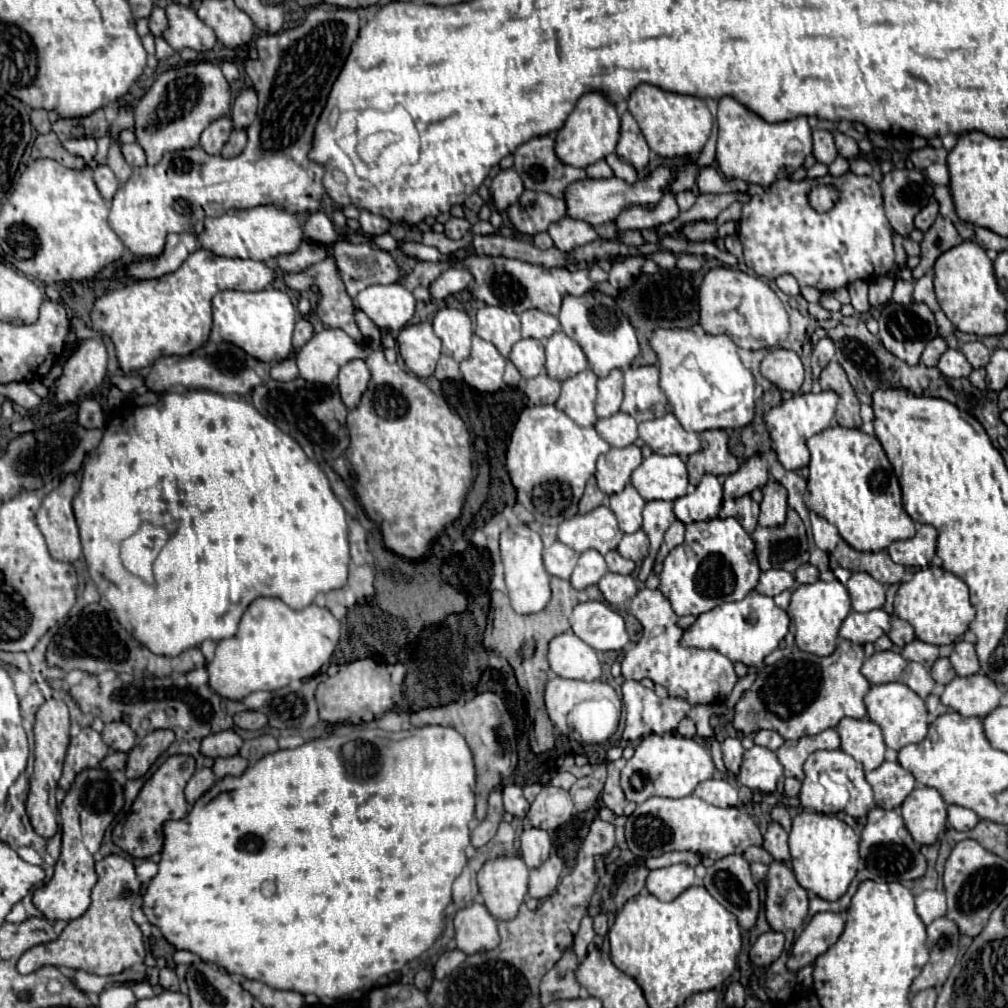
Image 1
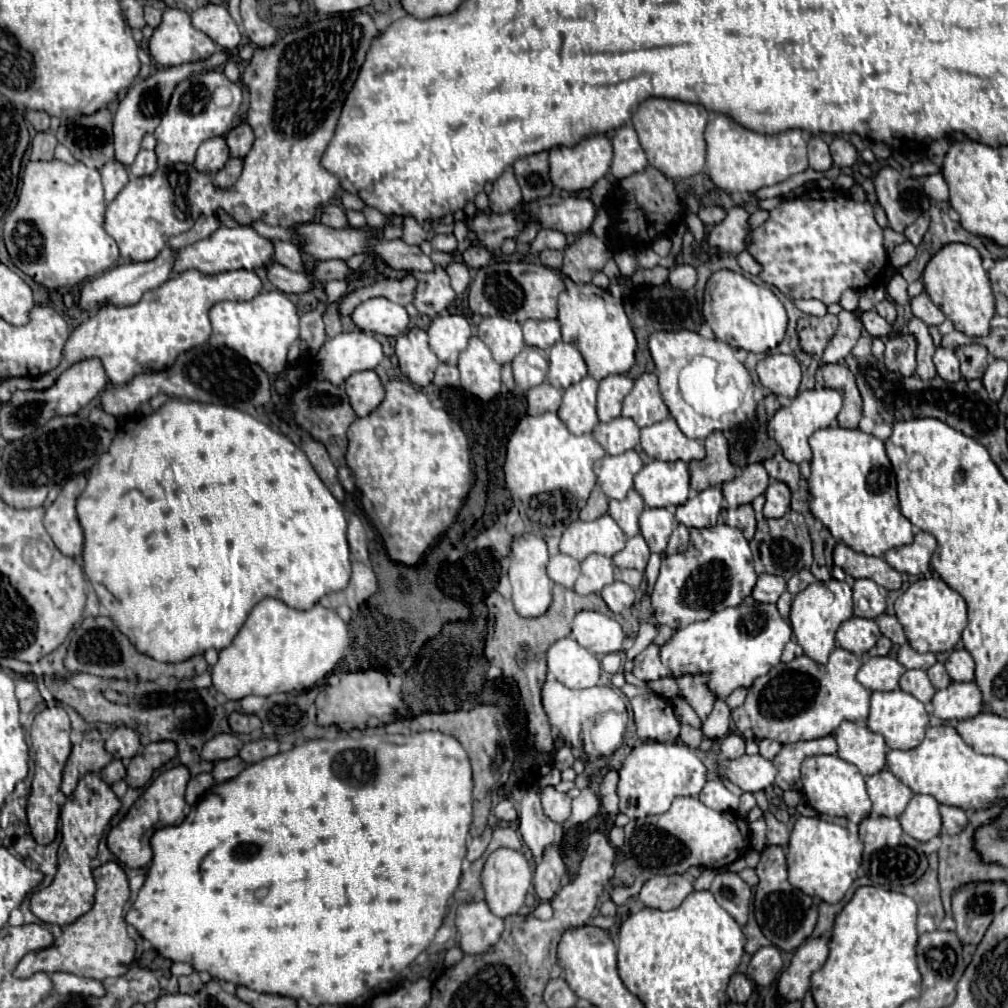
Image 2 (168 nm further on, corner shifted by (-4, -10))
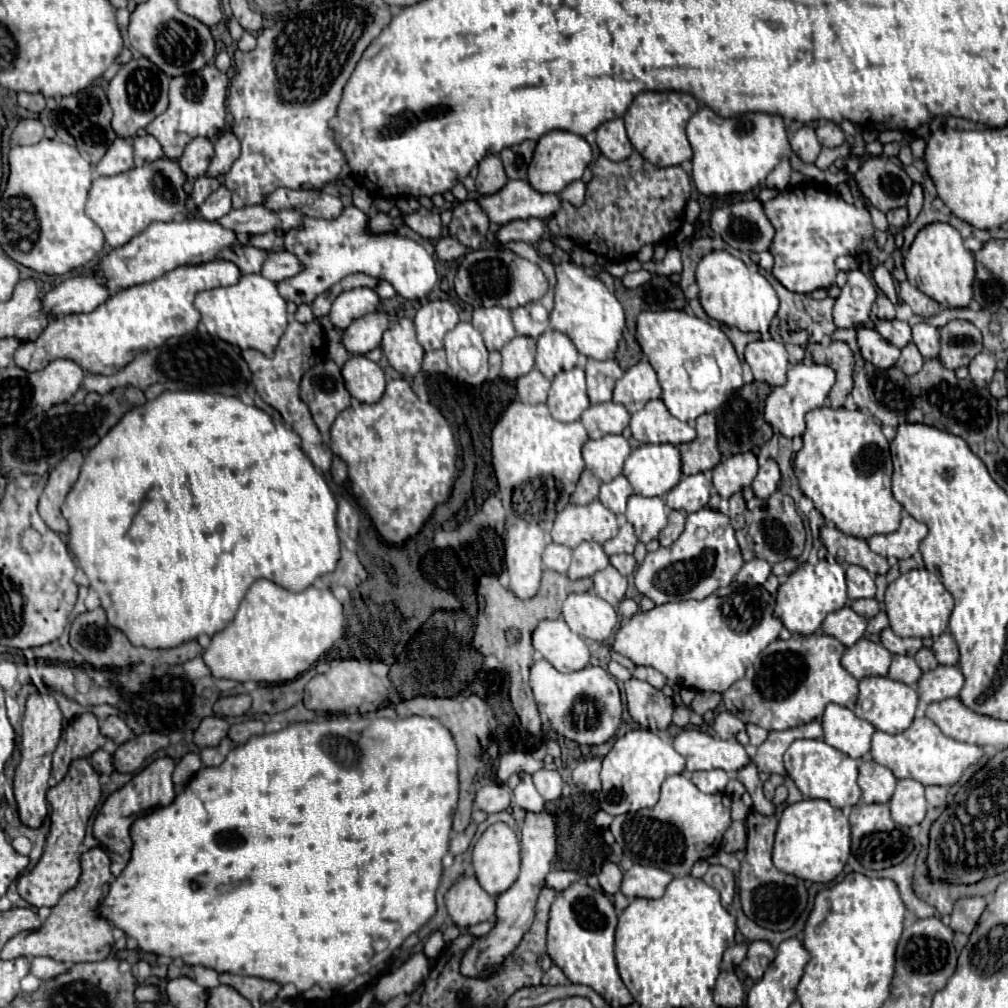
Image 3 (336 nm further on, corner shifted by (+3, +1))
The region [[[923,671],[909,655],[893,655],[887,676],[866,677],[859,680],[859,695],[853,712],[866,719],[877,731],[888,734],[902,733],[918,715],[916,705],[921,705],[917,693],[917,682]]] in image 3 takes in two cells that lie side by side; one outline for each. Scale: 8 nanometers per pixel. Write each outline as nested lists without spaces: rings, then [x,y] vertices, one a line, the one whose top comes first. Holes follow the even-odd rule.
[[[893,655],[887,677],[890,677],[893,681],[900,681],[906,683],[906,685],[916,687],[922,674],[923,671],[916,664],[914,658],[909,655]]]
[[[874,676],[859,680],[859,695],[853,712],[872,723],[877,731],[898,734],[908,729],[918,715],[916,705],[921,705],[916,687],[893,681],[887,676]]]

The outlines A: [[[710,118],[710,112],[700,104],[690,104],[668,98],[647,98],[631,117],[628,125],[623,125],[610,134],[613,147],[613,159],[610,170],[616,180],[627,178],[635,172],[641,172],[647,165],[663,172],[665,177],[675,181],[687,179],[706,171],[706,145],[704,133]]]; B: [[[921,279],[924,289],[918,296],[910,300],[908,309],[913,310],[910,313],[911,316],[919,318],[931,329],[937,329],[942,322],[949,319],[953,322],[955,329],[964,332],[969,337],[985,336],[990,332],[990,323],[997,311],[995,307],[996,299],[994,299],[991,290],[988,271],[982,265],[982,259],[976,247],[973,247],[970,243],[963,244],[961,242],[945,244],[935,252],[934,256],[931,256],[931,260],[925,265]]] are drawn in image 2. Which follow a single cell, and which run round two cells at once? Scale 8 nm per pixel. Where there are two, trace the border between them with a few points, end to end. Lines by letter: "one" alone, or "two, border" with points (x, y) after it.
A: two, border (629, 124), (636, 133), (648, 164)
B: two, border (923, 291), (934, 304), (946, 318)

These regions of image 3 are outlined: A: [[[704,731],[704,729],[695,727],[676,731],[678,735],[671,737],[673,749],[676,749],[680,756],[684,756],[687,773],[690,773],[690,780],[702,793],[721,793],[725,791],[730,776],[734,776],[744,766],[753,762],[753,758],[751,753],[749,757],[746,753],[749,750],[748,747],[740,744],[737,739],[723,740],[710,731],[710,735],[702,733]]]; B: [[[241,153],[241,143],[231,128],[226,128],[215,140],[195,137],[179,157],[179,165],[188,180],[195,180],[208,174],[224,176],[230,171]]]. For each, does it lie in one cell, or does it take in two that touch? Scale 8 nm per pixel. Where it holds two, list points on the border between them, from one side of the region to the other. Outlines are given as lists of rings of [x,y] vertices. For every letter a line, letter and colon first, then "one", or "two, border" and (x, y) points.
A: two, border (690, 773), (696, 770), (721, 768), (730, 775)
B: two, border (214, 141), (214, 154), (207, 166), (207, 173)

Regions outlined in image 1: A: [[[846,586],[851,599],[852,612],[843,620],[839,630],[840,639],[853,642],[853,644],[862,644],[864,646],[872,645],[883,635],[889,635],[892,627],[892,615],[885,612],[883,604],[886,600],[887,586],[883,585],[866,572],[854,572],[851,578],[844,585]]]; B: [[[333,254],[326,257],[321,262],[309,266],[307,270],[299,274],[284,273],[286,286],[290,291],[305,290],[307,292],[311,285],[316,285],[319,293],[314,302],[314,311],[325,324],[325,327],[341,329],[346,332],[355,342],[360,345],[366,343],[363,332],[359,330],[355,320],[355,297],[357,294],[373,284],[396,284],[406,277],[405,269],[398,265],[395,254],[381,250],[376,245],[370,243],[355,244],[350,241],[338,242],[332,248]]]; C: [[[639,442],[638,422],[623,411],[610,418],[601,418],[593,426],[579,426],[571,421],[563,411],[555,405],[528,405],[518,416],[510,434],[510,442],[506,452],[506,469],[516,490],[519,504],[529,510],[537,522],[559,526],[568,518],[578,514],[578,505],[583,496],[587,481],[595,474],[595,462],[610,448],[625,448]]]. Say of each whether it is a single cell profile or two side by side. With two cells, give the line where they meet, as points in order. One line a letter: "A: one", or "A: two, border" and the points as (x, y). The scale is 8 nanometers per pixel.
A: two, border (882, 608), (876, 607), (868, 611), (852, 611)
B: two, border (333, 255), (344, 287), (354, 299)
C: two, border (595, 424), (594, 429), (611, 447)

